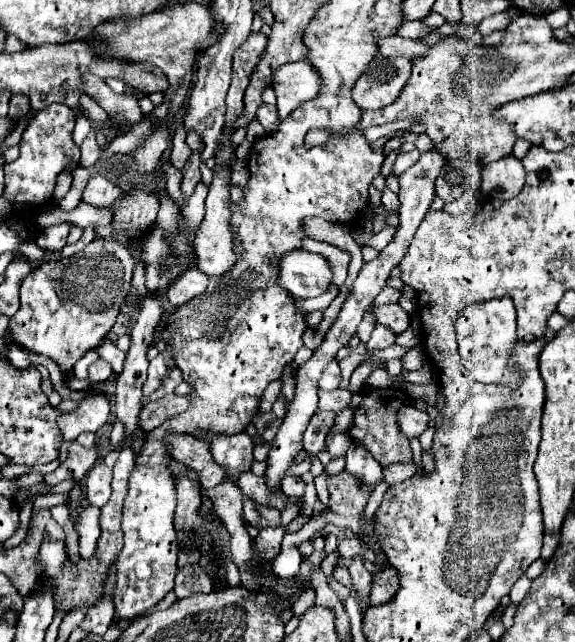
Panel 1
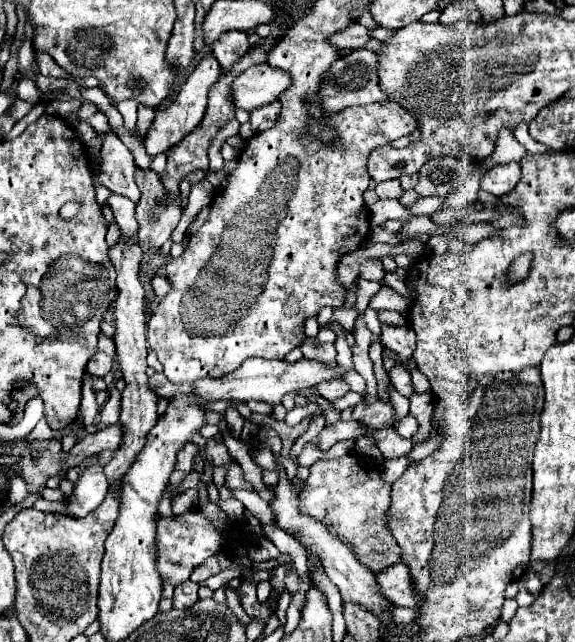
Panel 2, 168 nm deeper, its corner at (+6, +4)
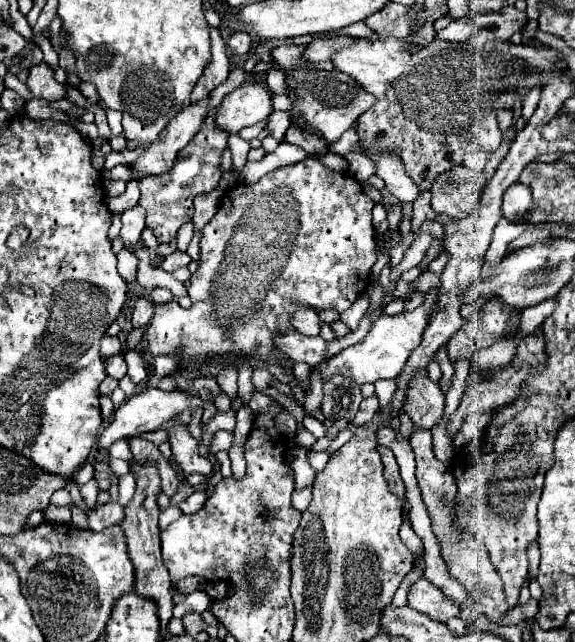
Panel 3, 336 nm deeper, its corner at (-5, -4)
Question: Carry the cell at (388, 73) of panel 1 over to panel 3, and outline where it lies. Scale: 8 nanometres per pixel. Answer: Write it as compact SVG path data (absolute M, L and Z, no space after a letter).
M293 70L291 74L285 74L285 80L291 90L291 102L293 102L293 108L289 110L291 124L293 118L301 118L305 122L305 128L319 130L329 142L337 142L339 136L347 128L351 128L355 120L375 104L375 98L371 94L367 94L351 76L339 70L331 72Z

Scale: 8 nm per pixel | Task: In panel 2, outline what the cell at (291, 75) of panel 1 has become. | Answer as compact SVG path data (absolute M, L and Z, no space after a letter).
M268 62L252 66L232 84L234 104L236 108L254 110L260 104L276 102L290 84L292 76L286 70L280 72L274 66L268 66Z

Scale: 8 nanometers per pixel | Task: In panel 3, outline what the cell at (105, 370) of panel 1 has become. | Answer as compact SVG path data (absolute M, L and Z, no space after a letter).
M119 354L119 356L111 356L111 358L105 362L105 366L107 366L107 374L113 376L115 380L121 380L121 378L127 374L127 364L125 364L125 360L123 360L121 354Z

